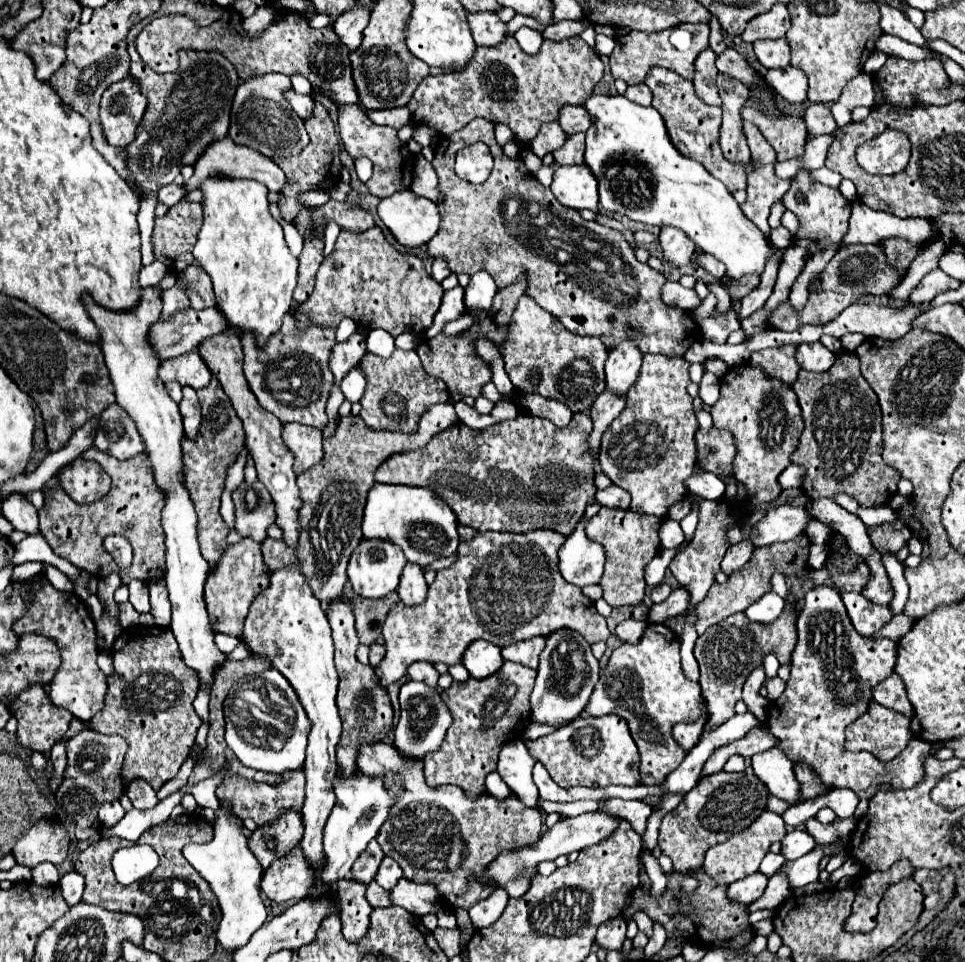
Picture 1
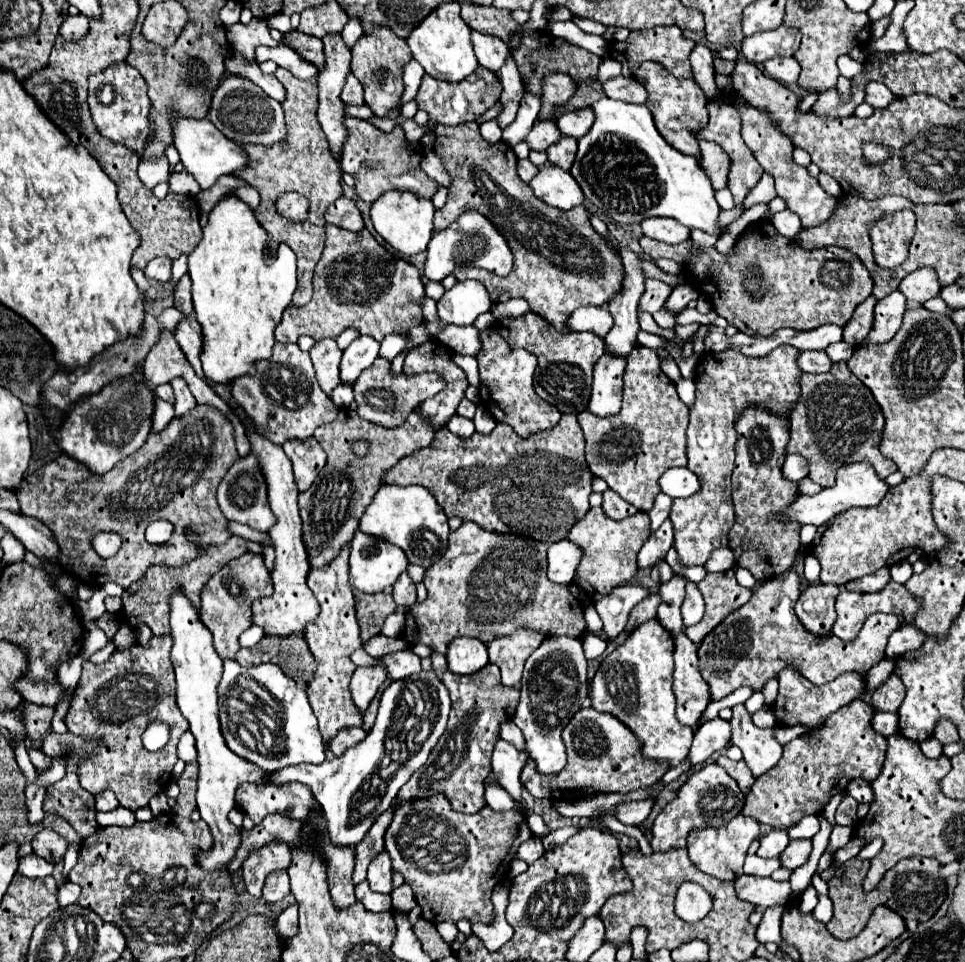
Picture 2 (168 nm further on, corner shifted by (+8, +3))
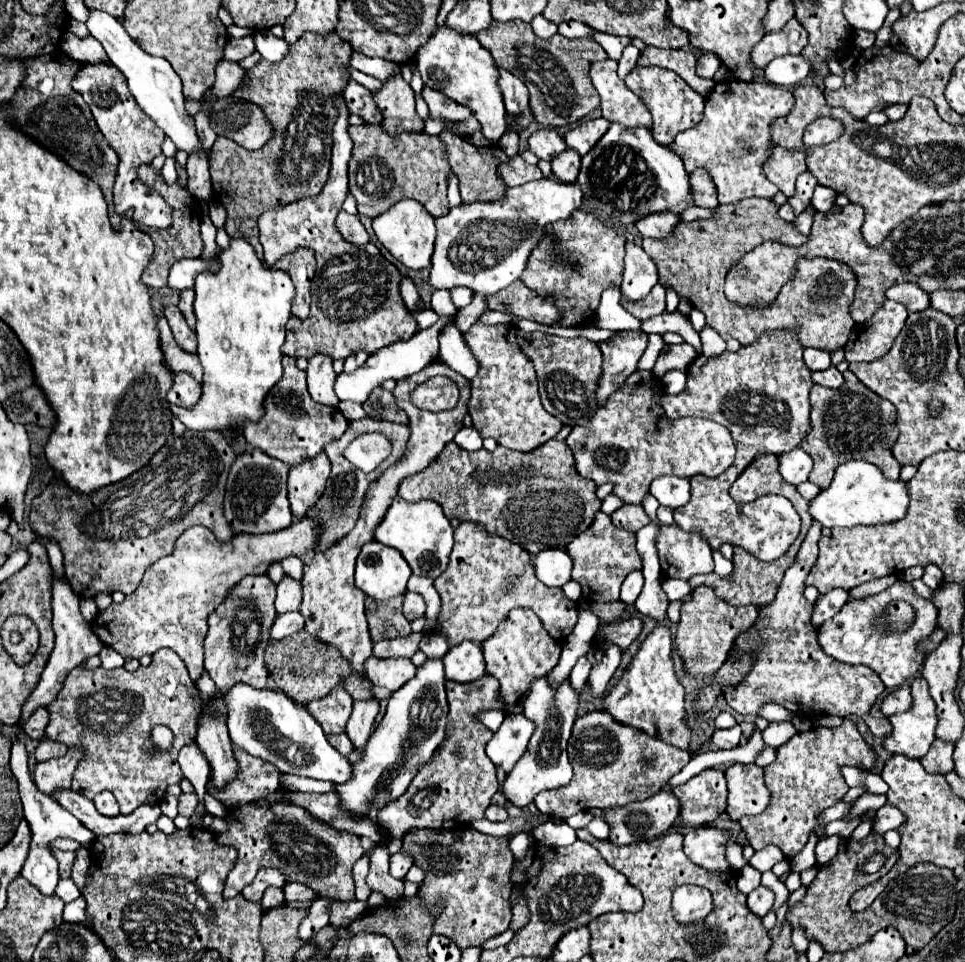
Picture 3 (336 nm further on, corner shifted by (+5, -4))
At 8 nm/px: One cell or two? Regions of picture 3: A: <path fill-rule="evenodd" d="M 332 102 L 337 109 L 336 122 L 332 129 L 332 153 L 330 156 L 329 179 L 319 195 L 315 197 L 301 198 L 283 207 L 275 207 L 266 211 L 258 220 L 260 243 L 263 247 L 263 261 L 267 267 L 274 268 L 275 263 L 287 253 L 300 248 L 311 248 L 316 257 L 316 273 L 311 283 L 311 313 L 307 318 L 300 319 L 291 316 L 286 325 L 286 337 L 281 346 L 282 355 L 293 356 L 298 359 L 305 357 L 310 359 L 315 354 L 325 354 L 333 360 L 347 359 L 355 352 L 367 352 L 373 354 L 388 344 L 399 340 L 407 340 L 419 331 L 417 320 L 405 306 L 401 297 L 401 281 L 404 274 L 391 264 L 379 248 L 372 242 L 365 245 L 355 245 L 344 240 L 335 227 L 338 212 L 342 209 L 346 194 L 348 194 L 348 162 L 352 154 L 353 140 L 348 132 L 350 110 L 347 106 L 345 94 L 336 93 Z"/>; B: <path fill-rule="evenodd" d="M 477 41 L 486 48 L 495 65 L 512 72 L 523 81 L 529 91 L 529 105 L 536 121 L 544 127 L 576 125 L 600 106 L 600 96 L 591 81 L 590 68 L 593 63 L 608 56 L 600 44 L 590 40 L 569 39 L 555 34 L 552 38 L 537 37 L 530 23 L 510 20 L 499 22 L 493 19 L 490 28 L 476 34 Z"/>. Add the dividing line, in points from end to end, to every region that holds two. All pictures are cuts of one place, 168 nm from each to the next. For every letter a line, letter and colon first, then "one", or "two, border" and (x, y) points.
A: one
B: one

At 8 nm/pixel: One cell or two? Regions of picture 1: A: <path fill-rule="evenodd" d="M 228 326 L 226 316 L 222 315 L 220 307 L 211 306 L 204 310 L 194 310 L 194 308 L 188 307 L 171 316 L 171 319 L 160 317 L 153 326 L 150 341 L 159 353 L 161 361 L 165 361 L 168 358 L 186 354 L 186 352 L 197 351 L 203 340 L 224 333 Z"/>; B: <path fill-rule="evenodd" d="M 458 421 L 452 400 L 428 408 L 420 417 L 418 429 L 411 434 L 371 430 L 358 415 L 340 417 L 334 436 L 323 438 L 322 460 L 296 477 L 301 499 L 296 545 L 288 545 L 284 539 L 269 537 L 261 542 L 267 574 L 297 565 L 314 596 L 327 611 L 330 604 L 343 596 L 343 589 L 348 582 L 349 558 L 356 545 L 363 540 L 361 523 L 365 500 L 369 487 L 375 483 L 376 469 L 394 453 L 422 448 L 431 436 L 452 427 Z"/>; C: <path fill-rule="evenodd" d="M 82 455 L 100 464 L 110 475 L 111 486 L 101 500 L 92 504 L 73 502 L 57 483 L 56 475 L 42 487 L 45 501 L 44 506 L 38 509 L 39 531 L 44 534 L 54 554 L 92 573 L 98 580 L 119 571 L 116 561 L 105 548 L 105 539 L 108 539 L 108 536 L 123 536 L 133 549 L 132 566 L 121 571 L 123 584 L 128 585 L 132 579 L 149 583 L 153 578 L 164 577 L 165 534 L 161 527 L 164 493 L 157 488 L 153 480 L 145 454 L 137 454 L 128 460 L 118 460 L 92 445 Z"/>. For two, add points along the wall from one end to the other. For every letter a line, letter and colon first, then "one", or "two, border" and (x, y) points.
A: one
B: one
C: one

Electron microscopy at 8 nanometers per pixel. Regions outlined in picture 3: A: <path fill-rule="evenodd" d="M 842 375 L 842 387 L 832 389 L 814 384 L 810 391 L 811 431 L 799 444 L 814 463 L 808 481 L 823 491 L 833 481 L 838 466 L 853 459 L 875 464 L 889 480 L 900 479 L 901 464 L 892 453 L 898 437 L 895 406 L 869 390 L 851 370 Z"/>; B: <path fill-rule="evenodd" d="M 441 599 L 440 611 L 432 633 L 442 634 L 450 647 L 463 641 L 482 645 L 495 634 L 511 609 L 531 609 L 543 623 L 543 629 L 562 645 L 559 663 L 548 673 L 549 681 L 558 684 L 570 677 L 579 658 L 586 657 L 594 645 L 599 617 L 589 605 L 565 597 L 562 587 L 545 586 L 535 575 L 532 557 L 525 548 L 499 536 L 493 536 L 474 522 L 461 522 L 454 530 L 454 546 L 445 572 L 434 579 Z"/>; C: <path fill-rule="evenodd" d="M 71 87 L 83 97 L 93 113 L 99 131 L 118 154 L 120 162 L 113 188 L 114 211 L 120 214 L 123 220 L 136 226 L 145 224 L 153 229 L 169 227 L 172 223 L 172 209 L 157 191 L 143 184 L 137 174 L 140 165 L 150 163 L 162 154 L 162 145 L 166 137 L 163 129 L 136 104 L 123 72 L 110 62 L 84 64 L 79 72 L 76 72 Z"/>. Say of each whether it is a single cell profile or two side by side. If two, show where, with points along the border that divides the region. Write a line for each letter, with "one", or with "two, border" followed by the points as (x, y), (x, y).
A: one
B: two, border (581, 604), (575, 626), (563, 642), (563, 645)
C: one

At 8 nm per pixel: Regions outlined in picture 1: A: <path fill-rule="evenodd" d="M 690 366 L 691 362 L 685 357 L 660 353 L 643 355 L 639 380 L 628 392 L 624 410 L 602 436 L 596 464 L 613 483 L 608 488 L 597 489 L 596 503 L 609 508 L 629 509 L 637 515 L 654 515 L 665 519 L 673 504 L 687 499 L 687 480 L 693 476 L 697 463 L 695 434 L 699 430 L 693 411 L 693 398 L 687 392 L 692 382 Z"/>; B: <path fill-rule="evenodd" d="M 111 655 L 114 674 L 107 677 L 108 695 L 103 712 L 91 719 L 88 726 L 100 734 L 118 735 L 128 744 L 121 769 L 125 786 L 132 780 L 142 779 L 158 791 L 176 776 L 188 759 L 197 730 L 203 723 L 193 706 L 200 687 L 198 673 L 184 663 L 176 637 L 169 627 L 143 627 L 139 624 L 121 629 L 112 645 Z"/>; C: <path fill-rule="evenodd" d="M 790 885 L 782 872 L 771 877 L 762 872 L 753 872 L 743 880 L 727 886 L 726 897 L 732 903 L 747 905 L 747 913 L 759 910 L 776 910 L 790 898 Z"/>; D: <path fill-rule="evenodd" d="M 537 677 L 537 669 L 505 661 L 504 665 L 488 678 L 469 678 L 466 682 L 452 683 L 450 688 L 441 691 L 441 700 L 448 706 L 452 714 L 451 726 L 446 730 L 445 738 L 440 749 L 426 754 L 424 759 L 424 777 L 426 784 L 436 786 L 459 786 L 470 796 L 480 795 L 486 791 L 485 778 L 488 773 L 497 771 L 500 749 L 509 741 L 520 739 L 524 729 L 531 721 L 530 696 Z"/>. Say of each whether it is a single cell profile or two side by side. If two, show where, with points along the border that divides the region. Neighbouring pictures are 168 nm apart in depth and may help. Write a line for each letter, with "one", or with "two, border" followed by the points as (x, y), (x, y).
A: two, border (612, 483), (619, 485), (629, 495), (629, 508)
B: one
C: two, border (769, 877), (763, 892), (756, 899), (746, 904)
D: one

